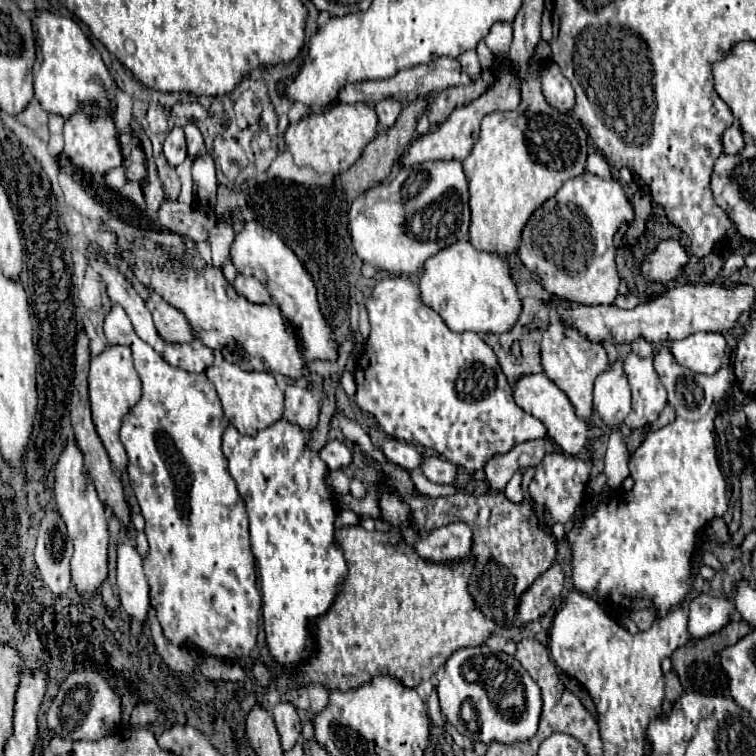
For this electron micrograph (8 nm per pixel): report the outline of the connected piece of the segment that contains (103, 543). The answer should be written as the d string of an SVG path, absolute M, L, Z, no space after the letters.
M67 440L61 456L55 466L55 502L57 510L63 516L67 524L67 532L73 538L75 552L71 558L71 576L73 584L77 586L77 592L85 598L91 598L93 592L101 586L101 582L107 578L107 516L105 508L97 496L97 490L85 472L83 466L83 454L77 448L75 440Z

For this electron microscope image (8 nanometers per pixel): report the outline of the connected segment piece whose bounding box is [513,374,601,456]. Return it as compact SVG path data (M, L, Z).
M531 374L531 376L521 376L515 386L513 386L513 398L515 402L531 416L539 418L545 428L547 428L547 434L549 438L559 446L563 448L563 452L571 454L571 456L577 456L577 454L583 454L587 452L587 444L589 440L595 440L597 436L601 436L601 430L597 430L595 426L587 426L583 420L579 420L575 416L575 410L571 406L571 402L567 400L565 392L559 390L545 374Z

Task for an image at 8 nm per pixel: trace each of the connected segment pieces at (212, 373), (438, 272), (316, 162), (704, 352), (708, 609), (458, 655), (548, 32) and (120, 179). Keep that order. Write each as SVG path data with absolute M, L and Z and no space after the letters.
M221 362L219 366L209 366L205 370L207 378L217 388L217 396L223 404L227 420L241 432L253 436L257 430L269 428L283 414L283 390L277 386L271 372L243 372L237 364Z
M457 240L455 244L439 250L427 264L423 264L423 272L419 272L419 290L421 290L421 302L429 308L433 308L443 322L455 330L455 332L507 332L513 328L513 324L519 318L521 312L521 298L515 288L515 280L507 268L507 264L491 252L477 250L469 240Z
M335 104L331 110L313 112L297 124L289 124L285 132L287 148L291 150L297 166L311 166L315 172L345 172L361 156L363 148L377 134L375 106L369 104Z
M695 332L669 344L673 358L697 374L715 374L721 368L725 348L725 338L719 332Z
M697 594L689 602L689 620L687 630L691 638L705 638L713 632L719 632L733 612L733 602L725 598L715 598L711 594Z
M487 644L457 650L443 666L437 692L439 692L441 712L445 714L447 722L453 724L465 738L471 738L475 742L517 744L517 742L525 742L533 738L539 728L539 716L541 716L543 702L541 702L541 690L537 682L513 656L505 652L491 652Z
M545 8L542 16L541 23L541 38L546 42L551 43L552 40L552 20L551 12Z
M122 167L112 169L104 173L101 177L109 188L116 191L127 183L127 179L125 178L125 170L123 170Z

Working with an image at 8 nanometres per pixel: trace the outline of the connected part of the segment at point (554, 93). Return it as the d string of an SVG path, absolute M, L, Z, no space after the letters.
M549 62L545 66L543 94L545 100L559 112L571 112L571 108L575 106L575 90L571 88L571 82L563 76L555 62Z

